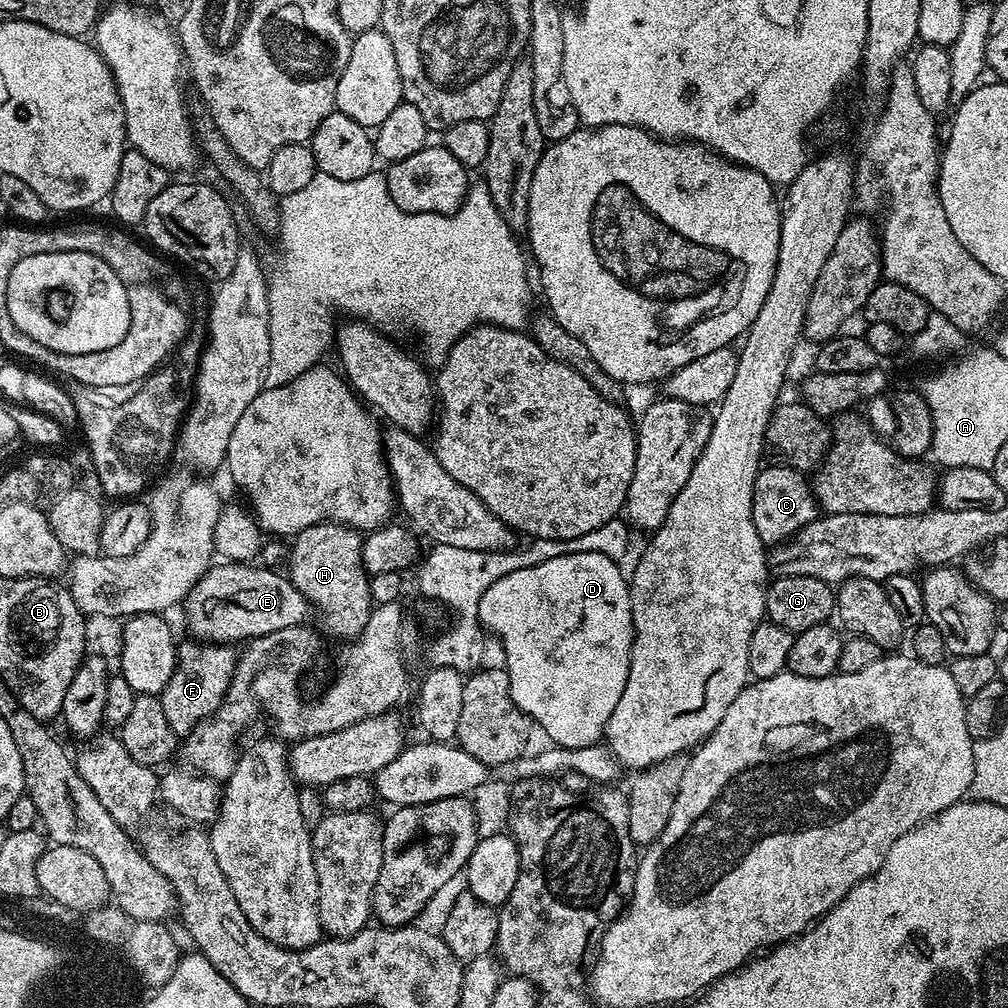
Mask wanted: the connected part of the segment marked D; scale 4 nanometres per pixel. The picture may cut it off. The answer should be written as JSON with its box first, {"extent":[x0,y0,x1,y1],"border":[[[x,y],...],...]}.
{"extent":[479,553,636,748],"border":[[[602,553],[566,554],[565,557],[553,558],[541,565],[530,566],[529,569],[516,570],[506,577],[494,582],[480,602],[479,623],[495,639],[500,640],[505,648],[505,669],[510,682],[510,694],[517,706],[527,714],[529,721],[536,724],[549,736],[551,743],[557,748],[585,748],[591,744],[601,743],[605,735],[610,714],[614,714],[614,706],[618,706],[618,698],[622,698],[622,690],[626,690],[626,678],[630,674],[632,661],[632,640],[636,636],[632,621],[632,593],[629,581],[620,573],[621,565]]]}

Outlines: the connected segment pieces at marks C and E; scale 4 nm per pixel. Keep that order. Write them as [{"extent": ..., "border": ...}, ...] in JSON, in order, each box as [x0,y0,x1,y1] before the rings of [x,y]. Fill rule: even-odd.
[{"extent":[752,466,818,546],"border":[[[779,466],[761,467],[760,473],[754,478],[752,517],[754,530],[758,530],[758,538],[765,546],[783,544],[818,519],[816,496],[812,493],[811,483],[805,473]]]},{"extent":[182,562,310,646],"border":[[[220,562],[209,568],[199,582],[188,591],[182,601],[184,616],[188,619],[188,628],[193,632],[195,639],[207,642],[213,646],[229,646],[235,640],[251,642],[257,636],[276,636],[287,628],[299,629],[304,619],[310,613],[307,598],[292,585],[287,575],[279,576],[268,568],[251,568],[251,563]]]}]

